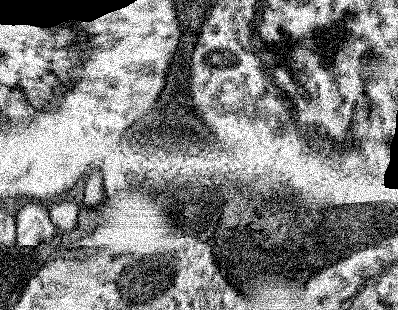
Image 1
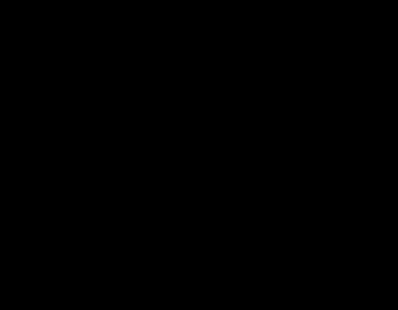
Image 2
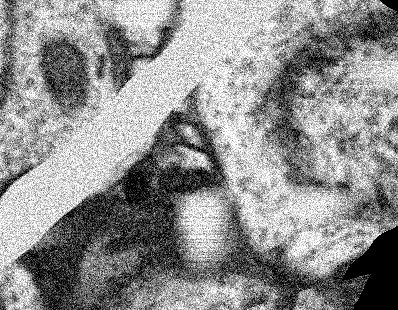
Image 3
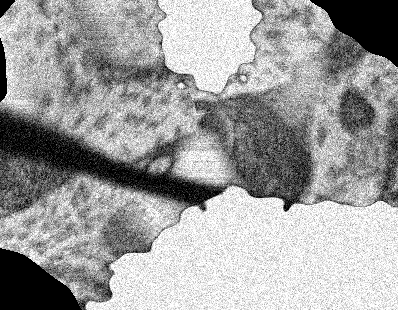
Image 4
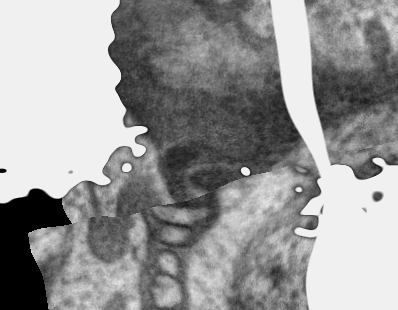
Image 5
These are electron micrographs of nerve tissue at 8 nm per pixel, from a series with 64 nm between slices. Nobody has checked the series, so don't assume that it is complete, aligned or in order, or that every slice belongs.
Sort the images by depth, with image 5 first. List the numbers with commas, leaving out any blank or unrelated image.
5, 1, 3, 4

